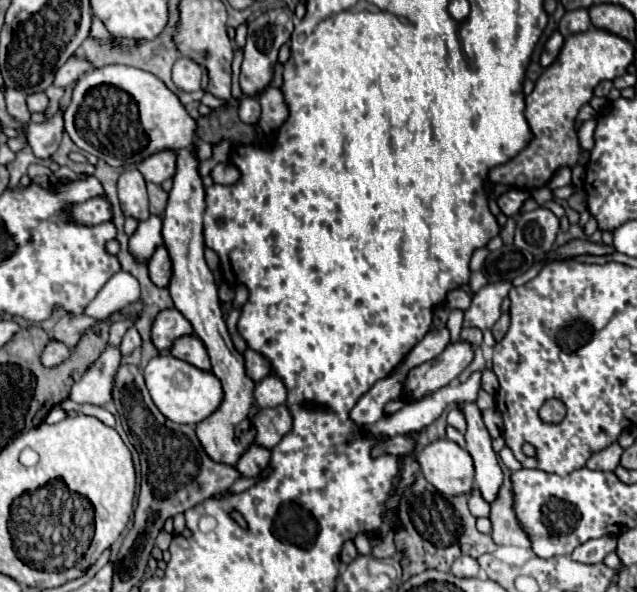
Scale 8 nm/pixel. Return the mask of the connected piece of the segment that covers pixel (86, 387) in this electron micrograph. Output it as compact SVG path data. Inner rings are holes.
M108 346L102 356L94 362L92 370L84 374L76 386L72 386L72 400L78 404L96 404L104 406L112 402L112 388L114 388L114 376L120 366L120 350L114 346Z

